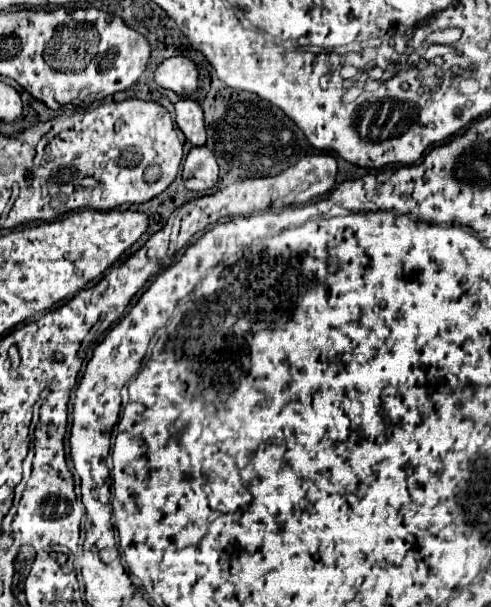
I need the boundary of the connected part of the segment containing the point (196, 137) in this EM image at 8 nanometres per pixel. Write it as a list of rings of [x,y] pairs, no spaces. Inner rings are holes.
[[[185,98],[175,104],[175,112],[177,112],[175,122],[177,122],[179,130],[185,134],[185,138],[193,146],[203,146],[205,144],[205,126],[203,126],[201,106],[197,102]]]

